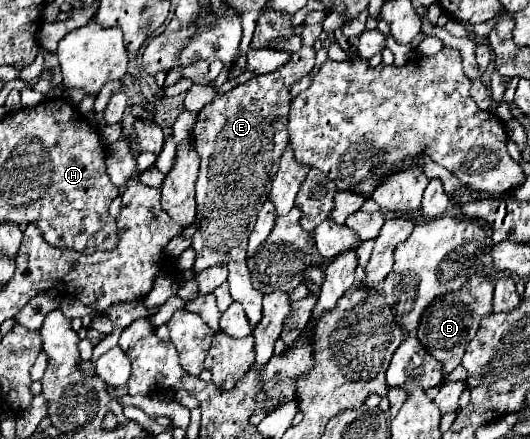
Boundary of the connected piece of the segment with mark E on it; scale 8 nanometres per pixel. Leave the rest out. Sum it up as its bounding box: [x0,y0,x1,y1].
[179,25,321,327]

